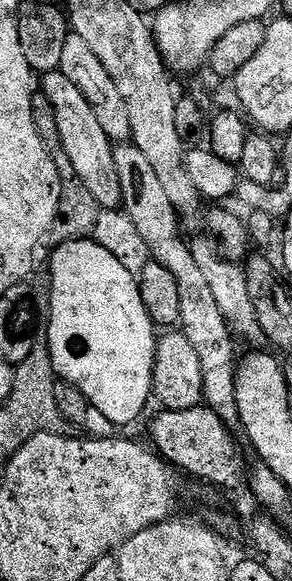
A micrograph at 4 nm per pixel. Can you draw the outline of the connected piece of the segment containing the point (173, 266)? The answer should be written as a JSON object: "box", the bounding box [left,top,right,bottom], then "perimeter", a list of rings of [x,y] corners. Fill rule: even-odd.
{"box":[113,142,239,429],"perimeter":[[[119,142],[114,145],[114,149],[113,162],[123,194],[122,207],[133,226],[137,226],[145,246],[151,251],[151,259],[165,266],[165,270],[169,270],[169,274],[177,278],[177,295],[181,297],[179,324],[185,338],[193,342],[193,350],[197,350],[197,359],[201,361],[206,407],[215,411],[217,418],[221,418],[221,422],[225,422],[228,428],[238,429],[239,414],[237,400],[234,398],[237,353],[235,354],[235,344],[231,341],[232,329],[221,314],[221,306],[217,306],[217,298],[213,298],[213,290],[209,290],[209,282],[191,252],[191,244],[179,237],[180,213],[176,212],[173,202],[169,202],[153,166],[145,159],[145,154],[137,150],[135,144]]]}

